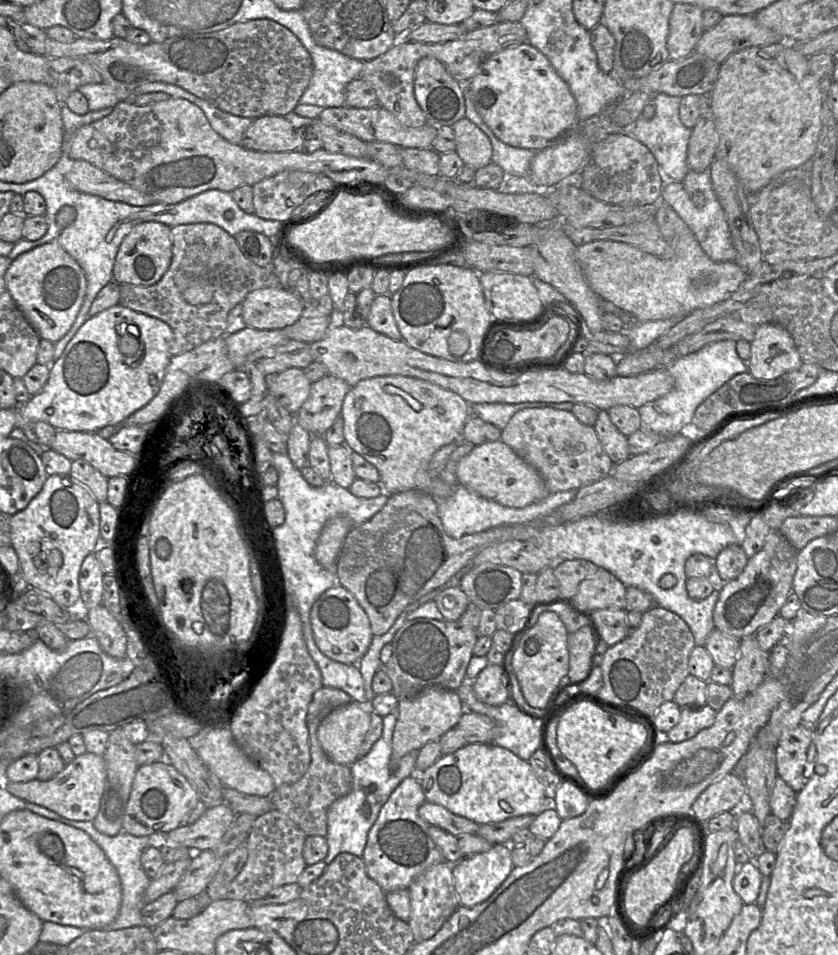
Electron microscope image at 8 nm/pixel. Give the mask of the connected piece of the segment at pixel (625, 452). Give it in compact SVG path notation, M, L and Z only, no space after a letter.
M598 410L593 428L601 447L614 464L623 462L631 456L627 437L611 422L607 411Z

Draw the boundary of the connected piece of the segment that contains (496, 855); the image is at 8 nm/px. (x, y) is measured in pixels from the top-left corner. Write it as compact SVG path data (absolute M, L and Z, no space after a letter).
M493 844L486 852L465 856L452 864L460 905L473 907L486 901L513 868L512 847L509 844Z

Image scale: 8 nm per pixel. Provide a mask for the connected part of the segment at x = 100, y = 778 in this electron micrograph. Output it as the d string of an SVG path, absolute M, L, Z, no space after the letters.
M85 752L75 758L64 769L47 781L34 779L28 782L4 781L6 790L24 801L37 804L60 816L75 821L93 821L96 817L106 778L103 755Z

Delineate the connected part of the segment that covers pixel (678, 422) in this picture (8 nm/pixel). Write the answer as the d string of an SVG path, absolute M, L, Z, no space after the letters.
M722 340L677 358L667 366L667 370L674 379L673 389L661 398L637 408L641 418L639 430L651 431L662 437L676 435L684 426L690 427L698 406L733 376L748 372L749 367L748 361L743 361L739 357L736 342Z

